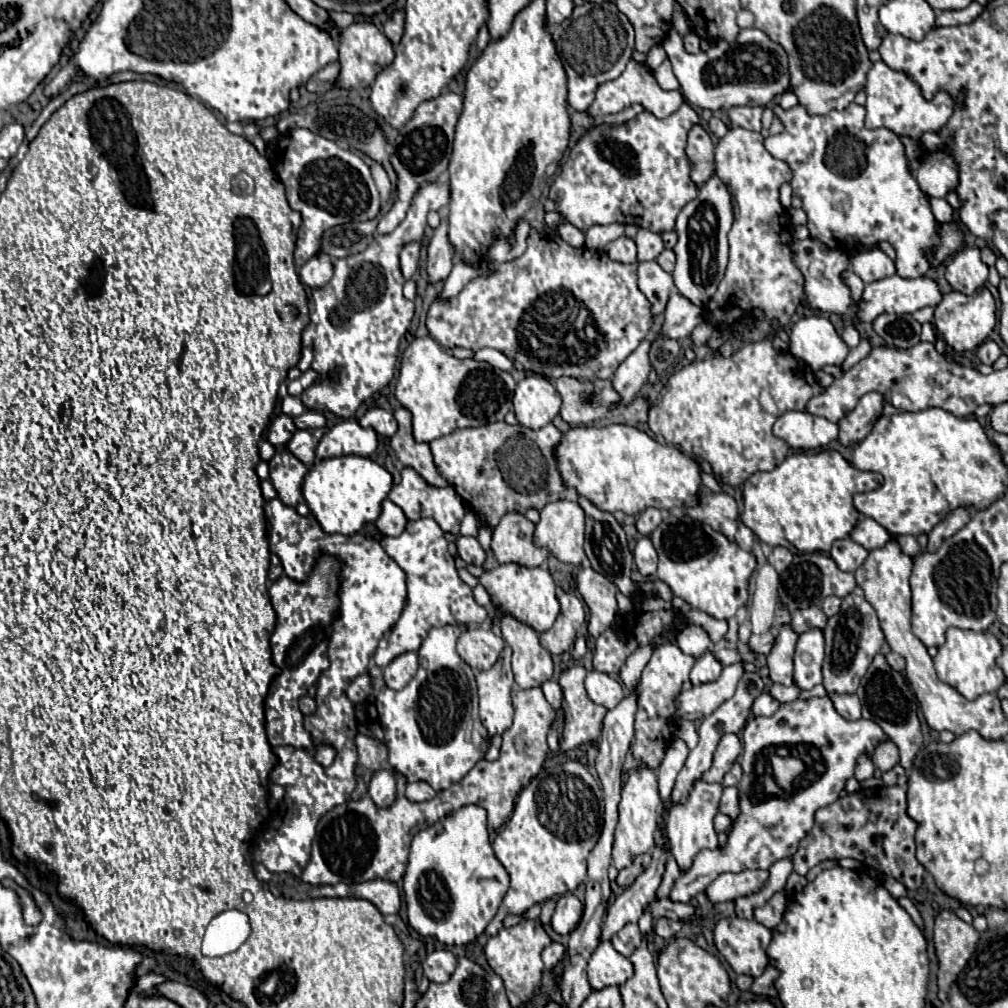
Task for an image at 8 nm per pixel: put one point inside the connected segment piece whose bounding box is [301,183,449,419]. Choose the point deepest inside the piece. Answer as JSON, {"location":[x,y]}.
{"location":[358,318]}

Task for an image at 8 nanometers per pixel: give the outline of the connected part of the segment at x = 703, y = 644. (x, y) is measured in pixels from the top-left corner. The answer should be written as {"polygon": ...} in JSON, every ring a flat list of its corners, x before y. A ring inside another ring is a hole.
{"polygon":[[687,625,687,629,683,629,679,635,677,635,677,645,683,653,691,655,691,657,701,657,705,651,709,651,711,647,711,641,707,637,707,633,697,627,697,625]]}

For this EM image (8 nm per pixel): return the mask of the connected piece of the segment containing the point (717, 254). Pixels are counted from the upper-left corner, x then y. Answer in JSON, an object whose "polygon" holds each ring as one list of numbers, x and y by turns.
{"polygon":[[717,175,699,189,699,195,689,201,677,217,677,243,673,247,677,255,677,265,673,271,673,279,679,293,683,293,683,297,687,297,689,301,695,301,695,305,699,307,707,303,707,297,713,297,719,281,725,275,729,253,727,233,731,229,731,223,731,195,727,193,727,187,719,181]]}

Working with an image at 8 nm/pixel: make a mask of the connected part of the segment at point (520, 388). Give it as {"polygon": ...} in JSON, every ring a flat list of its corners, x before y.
{"polygon":[[529,375,517,383,513,411,523,427,541,429,553,421,559,409,561,397,543,375]]}

